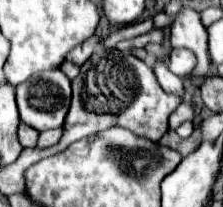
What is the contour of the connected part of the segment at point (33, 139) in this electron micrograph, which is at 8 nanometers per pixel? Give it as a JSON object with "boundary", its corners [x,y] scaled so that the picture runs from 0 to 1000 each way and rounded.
{"boundary":[[[112,594],[85,604],[85,691],[103,710],[157,710],[166,700],[166,662],[175,662],[175,643],[148,614],[130,614]]]}

